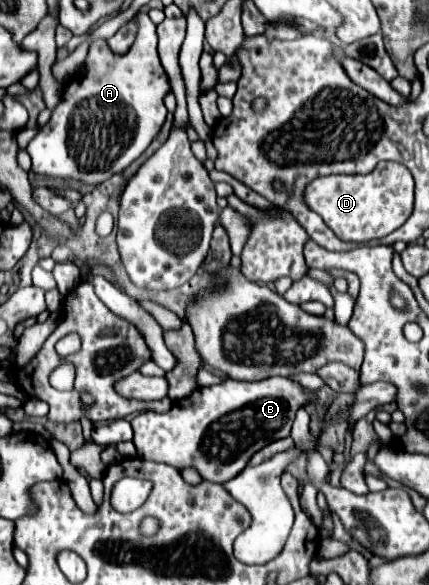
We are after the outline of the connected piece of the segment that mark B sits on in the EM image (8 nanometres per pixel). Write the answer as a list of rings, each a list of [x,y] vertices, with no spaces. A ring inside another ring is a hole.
[[[267,378],[259,382],[239,382],[239,380],[225,380],[215,386],[197,388],[191,396],[179,400],[181,404],[175,404],[169,412],[157,414],[157,412],[141,412],[131,420],[135,438],[133,444],[137,448],[137,456],[147,460],[157,460],[163,464],[171,464],[175,468],[193,466],[199,470],[201,478],[223,484],[229,478],[235,478],[239,474],[249,458],[261,450],[263,446],[281,440],[291,434],[291,424],[295,420],[295,414],[299,408],[305,408],[307,404],[317,404],[319,398],[305,390],[299,382],[291,378]]]

